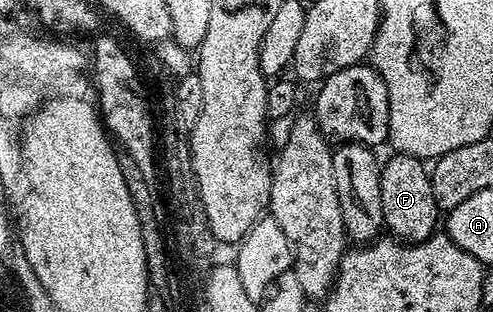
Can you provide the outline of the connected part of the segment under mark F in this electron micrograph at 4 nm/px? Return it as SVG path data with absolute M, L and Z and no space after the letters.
M391 154L388 160L382 161L379 177L381 178L381 214L383 215L383 227L394 239L408 244L420 244L436 235L441 224L441 209L437 206L437 198L433 198L433 186L428 165L415 156L401 156Z

